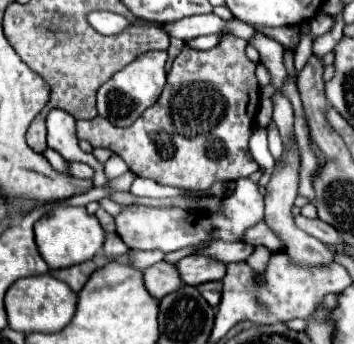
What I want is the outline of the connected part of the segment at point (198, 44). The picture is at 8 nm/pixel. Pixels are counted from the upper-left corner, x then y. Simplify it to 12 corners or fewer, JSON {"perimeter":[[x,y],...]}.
{"perimeter":[[216,33],[188,41],[196,49],[210,49],[220,43],[220,37],[228,35]]}

